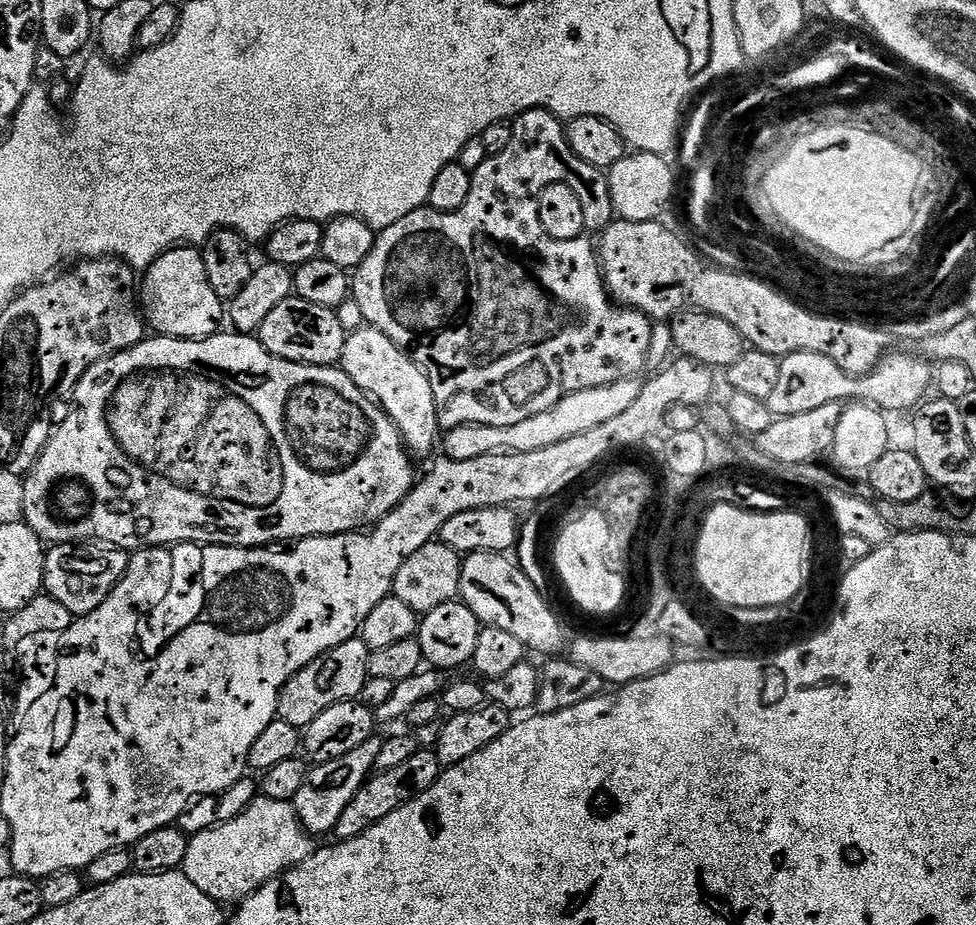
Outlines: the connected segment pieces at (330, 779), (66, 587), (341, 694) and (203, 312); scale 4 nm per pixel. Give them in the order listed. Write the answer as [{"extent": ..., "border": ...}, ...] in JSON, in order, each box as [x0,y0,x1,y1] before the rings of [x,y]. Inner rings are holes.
[{"extent":[294,735,384,838],"border":[[[372,735],[362,746],[354,746],[350,754],[342,754],[342,758],[334,758],[325,764],[315,765],[309,771],[306,782],[302,782],[302,790],[298,790],[294,801],[296,813],[302,822],[302,826],[313,837],[319,838],[327,834],[335,833],[338,826],[338,818],[342,818],[342,810],[350,806],[350,798],[358,794],[358,790],[373,775],[378,753],[382,751],[384,740],[379,735]]]},{"extent":[43,542,129,617],"border":[[[99,542],[57,544],[49,547],[44,557],[43,591],[62,602],[62,606],[66,606],[73,617],[85,616],[106,602],[116,584],[124,577],[129,559],[129,553],[125,549],[105,546]]]},{"extent":[276,638,370,729],"border":[[[353,638],[342,642],[342,646],[334,646],[326,654],[314,658],[314,662],[307,664],[280,691],[276,715],[281,720],[290,722],[290,726],[306,729],[322,710],[330,710],[330,706],[341,704],[347,700],[356,700],[360,691],[364,689],[368,675],[368,654],[370,649],[362,638]]]},{"extent":[138,246,226,340],"border":[[[196,246],[170,248],[167,252],[163,252],[149,268],[143,269],[142,279],[138,284],[138,307],[145,325],[155,335],[169,336],[179,340],[205,340],[215,336],[222,328],[220,319],[223,321],[226,316],[225,301],[220,300],[210,286],[202,251]]]}]

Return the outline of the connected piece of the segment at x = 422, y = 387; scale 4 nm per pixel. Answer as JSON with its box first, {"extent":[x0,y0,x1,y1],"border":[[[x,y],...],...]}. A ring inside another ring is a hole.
{"extent":[342,326,442,457],"border":[[[371,326],[351,333],[344,342],[342,370],[396,423],[400,438],[413,457],[431,457],[435,448],[437,451],[442,429],[436,413],[434,390],[430,390],[426,374],[422,374],[419,366],[398,345],[390,342],[386,334]]]}

